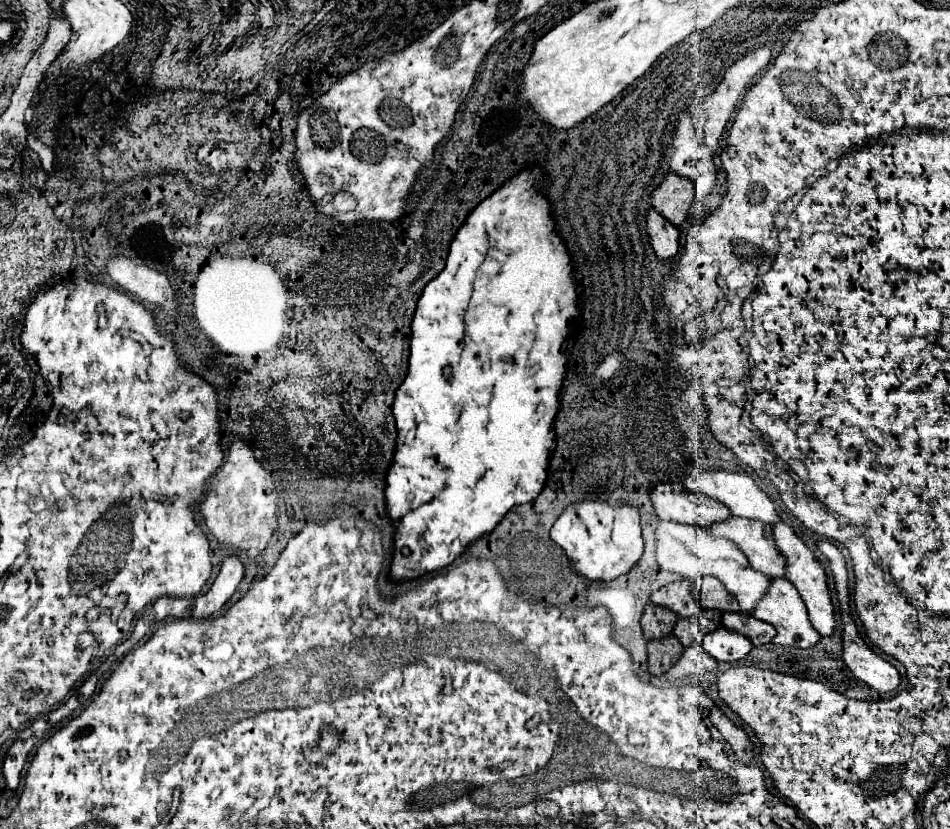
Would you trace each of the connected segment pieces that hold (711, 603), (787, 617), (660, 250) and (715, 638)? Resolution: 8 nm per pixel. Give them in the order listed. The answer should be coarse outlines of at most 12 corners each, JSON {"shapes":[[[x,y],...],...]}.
{"shapes":[[[714,577],[700,581],[698,603],[704,609],[740,611],[736,597]],[[774,579],[752,615],[774,625],[772,643],[820,641],[798,589]],[[648,211],[648,235],[660,261],[678,253],[678,229]],[[724,627],[708,633],[708,655],[726,663],[746,657],[748,637]]]}

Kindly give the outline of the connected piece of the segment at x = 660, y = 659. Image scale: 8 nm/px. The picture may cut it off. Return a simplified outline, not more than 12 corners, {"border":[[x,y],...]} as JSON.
{"border":[[674,633],[648,641],[648,671],[666,673],[684,653]]}

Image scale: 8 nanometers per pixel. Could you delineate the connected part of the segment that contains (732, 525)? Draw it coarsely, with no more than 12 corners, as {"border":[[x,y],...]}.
{"border":[[742,517],[708,527],[736,543],[756,571],[786,575],[770,525]]}

